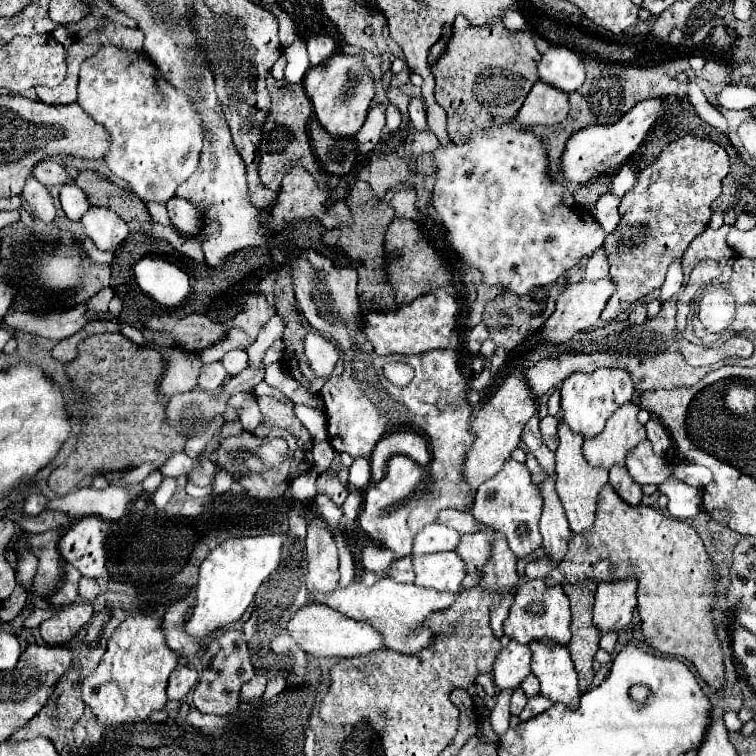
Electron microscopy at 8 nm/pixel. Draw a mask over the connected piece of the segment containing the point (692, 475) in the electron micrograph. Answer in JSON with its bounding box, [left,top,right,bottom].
[672,464,712,488]

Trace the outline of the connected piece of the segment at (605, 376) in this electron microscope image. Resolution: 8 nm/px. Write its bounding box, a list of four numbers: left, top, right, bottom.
[560,372,634,436]

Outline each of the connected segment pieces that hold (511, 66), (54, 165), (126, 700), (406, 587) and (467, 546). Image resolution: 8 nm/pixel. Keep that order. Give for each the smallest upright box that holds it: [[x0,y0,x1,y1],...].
[[432,16,540,144],[32,160,68,186],[82,614,180,726],[312,578,454,654],[456,532,490,588]]

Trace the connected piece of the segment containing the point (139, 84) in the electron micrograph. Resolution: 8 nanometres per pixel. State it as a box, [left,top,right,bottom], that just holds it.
[78,48,204,202]

